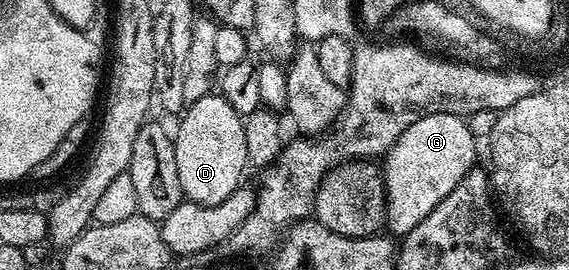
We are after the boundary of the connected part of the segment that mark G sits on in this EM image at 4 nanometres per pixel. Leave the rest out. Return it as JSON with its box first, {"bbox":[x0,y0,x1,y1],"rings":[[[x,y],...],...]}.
{"bbox":[384,113,476,237],"rings":[[[432,113],[428,117],[420,117],[420,121],[408,125],[408,129],[404,129],[404,133],[400,133],[396,145],[392,145],[392,149],[387,151],[384,156],[384,162],[386,162],[386,165],[384,163],[385,226],[391,236],[405,237],[409,231],[416,229],[416,225],[420,225],[420,221],[424,221],[424,217],[428,217],[428,213],[432,213],[432,209],[436,209],[436,205],[440,205],[440,201],[444,201],[444,197],[448,197],[448,193],[452,193],[452,189],[456,189],[456,185],[460,185],[462,178],[469,171],[475,170],[474,146],[476,146],[476,140],[470,131],[469,122],[460,115]]]}

